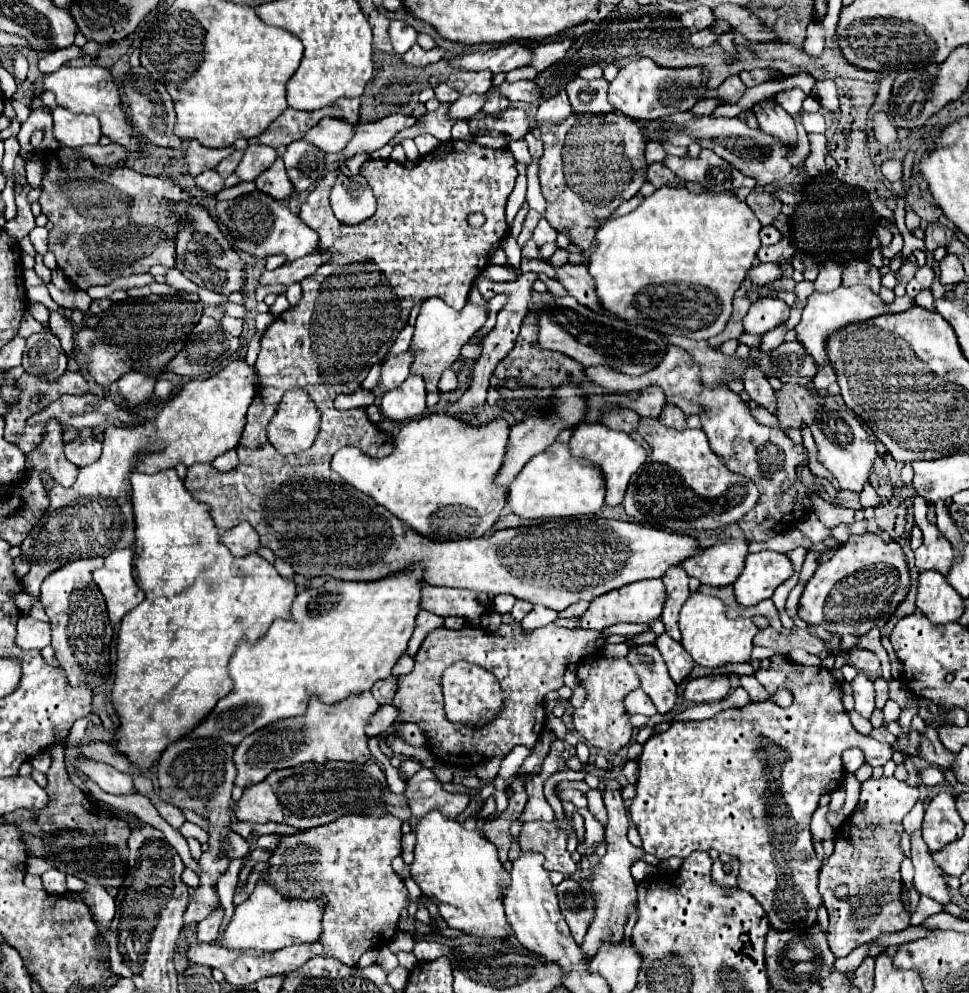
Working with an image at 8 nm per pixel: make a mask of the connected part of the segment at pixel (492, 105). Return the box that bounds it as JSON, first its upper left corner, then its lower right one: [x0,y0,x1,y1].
[481,93,509,115]

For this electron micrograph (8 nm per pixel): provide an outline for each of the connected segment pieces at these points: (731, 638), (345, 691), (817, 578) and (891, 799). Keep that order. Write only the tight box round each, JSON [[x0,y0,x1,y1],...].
[[679,593,759,667],[183,571,421,745],[799,533,911,637],[819,777,919,957]]

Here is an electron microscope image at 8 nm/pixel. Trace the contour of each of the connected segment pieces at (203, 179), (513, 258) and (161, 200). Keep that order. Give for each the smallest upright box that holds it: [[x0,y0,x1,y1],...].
[[195,169,223,195],[501,235,522,269],[39,147,193,289]]

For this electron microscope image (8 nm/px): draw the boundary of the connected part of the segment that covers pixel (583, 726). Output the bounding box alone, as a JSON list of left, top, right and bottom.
[573,655,639,753]

